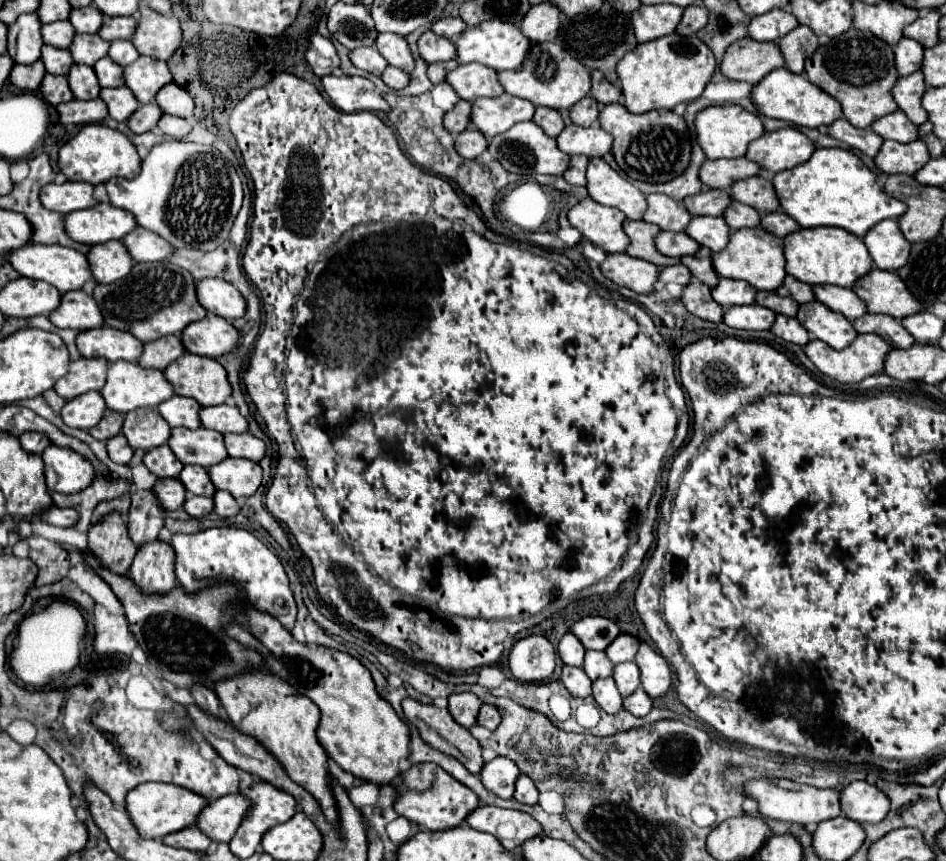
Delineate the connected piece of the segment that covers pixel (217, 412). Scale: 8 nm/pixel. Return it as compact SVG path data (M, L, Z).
M214 405L200 409L200 421L206 429L214 429L218 433L244 433L248 431L248 421L240 415L240 411L232 405Z

